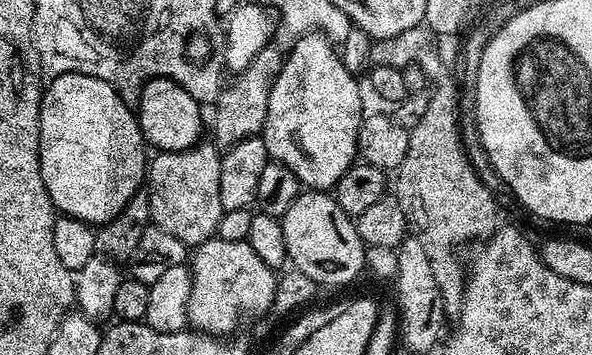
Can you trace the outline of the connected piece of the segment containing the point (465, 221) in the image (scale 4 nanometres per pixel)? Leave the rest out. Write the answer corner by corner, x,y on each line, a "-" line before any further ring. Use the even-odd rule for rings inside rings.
427,26
406,28
406,32
398,32
398,36
373,41
371,61
377,66
407,62
409,67
419,67
430,83
426,112
422,112
418,124
411,127
406,156
394,174
394,196
402,204
409,227
430,259
445,315
455,316
462,308
466,281
466,258
460,255
460,249
471,238
484,240
496,233
497,195
477,176
464,151
464,142
460,139
458,82
448,75
448,66
432,41
434,35

